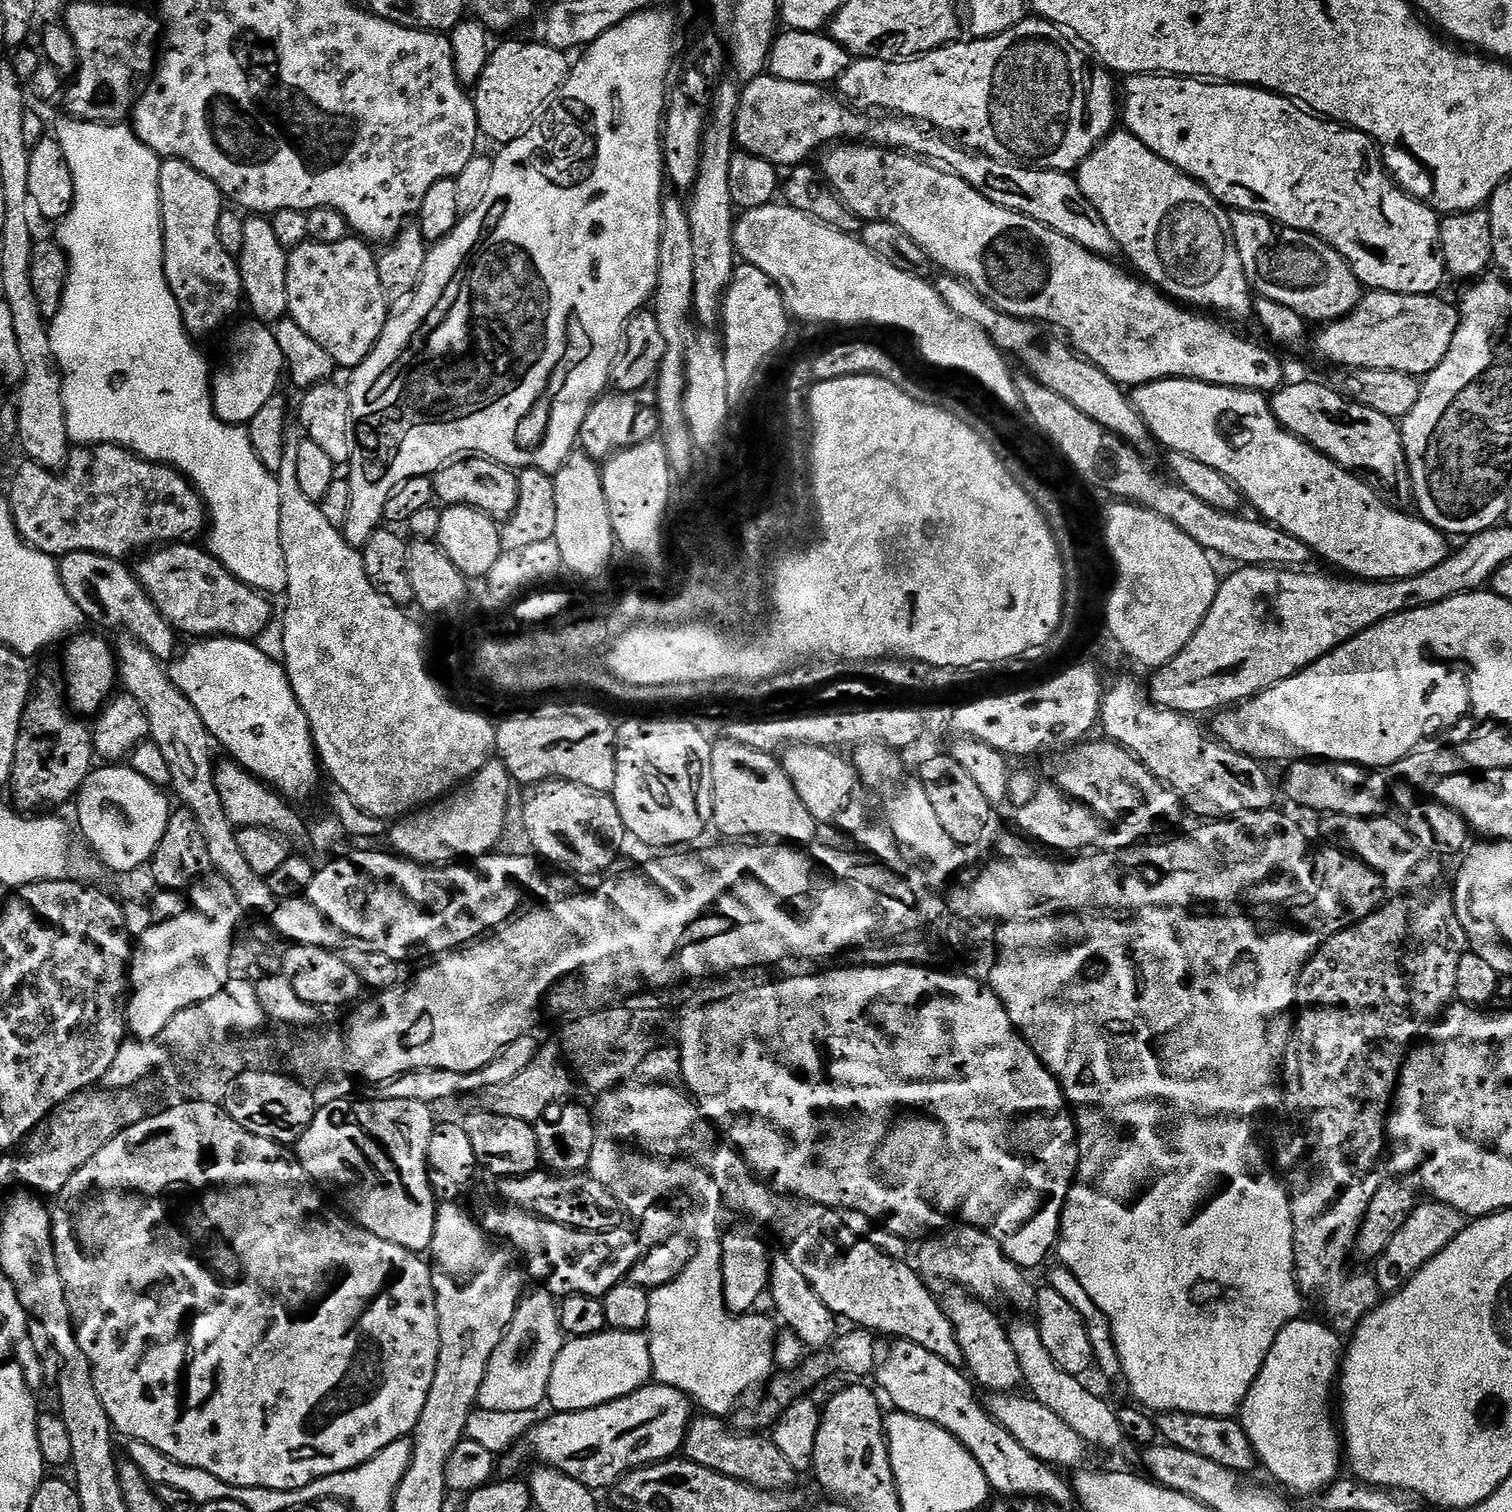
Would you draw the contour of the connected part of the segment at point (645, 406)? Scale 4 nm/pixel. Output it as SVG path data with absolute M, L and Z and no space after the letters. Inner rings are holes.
M617 392L605 394L592 405L580 427L579 447L597 462L603 462L623 448L632 448L653 439L661 431L660 412L656 409L656 393Z

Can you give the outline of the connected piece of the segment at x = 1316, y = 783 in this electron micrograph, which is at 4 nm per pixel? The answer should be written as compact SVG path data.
M1309 759L1289 763L1287 768L1284 792L1294 803L1304 808L1313 808L1319 814L1358 818L1383 816L1389 811L1390 783L1383 771L1364 768L1360 764L1313 762Z

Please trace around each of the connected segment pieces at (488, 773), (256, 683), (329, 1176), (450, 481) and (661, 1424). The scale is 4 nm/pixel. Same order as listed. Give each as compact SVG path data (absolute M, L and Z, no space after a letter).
M493 758L451 794L397 819L390 828L391 847L404 859L429 866L440 866L453 858L489 855L499 845L496 843L504 832L504 823L508 820L508 795L512 788L514 781L506 766Z
M231 636L200 638L189 644L192 645L190 645L185 652L183 649L183 651L179 653L178 659L171 665L172 680L180 687L182 694L186 694L186 698L190 698L190 702L194 702L194 710L198 710L198 714L202 714L202 722L206 722L206 730L210 730L213 741L215 741L221 749L224 747L225 750L228 751L227 755L235 760L237 764L241 764L247 772L263 780L265 784L275 788L277 792L283 794L285 797L293 798L292 796L310 795L320 784L322 768L318 763L316 744L312 740L312 727L306 718L306 714L302 710L302 706L298 702L298 698L294 694L292 684L288 680L288 674L284 670L283 663L281 663L279 659L271 660L262 649L255 648L257 646L255 643L247 640L233 640Z
M356 1099L335 1100L317 1107L314 1122L294 1146L296 1161L313 1182L320 1186L329 1184L340 1195L343 1207L360 1227L386 1242L394 1242L394 1246L427 1253L432 1247L438 1207L428 1181L428 1147L437 1126L437 1121L432 1120L433 1109L413 1100Z
M456 458L439 468L432 476L436 500L441 505L461 504L476 508L497 522L508 520L518 506L519 475L504 464L483 458Z
M649 1382L644 1385L644 1387L639 1388L637 1392L632 1392L629 1396L623 1396L620 1400L615 1400L614 1402L606 1402L602 1406L597 1408L591 1408L590 1410L582 1410L581 1412L558 1412L549 1415L547 1418L540 1421L540 1423L534 1425L530 1431L528 1431L527 1436L524 1437L522 1444L523 1447L528 1447L528 1452L530 1455L536 1459L541 1465L556 1468L562 1474L566 1474L570 1478L574 1478L578 1482L582 1482L582 1486L591 1488L593 1490L601 1490L600 1488L611 1489L615 1485L616 1481L620 1477L625 1476L627 1472L631 1472L634 1468L643 1468L645 1464L655 1464L661 1460L673 1459L683 1449L684 1439L688 1433L688 1425L692 1423L694 1419L694 1405L691 1400L689 1400L685 1392L679 1392L674 1390L670 1386L665 1384L658 1384L655 1382Z

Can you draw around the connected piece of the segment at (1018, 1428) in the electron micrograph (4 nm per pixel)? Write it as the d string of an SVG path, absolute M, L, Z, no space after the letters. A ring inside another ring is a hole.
M1008 1392L991 1393L987 1397L989 1400L986 1400L989 1414L1020 1443L1022 1450L1030 1450L1030 1454L1034 1454L1034 1458L1038 1458L1042 1463L1051 1464L1060 1470L1079 1469L1083 1465L1080 1463L1084 1460L1086 1442L1078 1438L1078 1434L1070 1430L1070 1426L1062 1422L1062 1418L1054 1414L1052 1408L1042 1406L1042 1402L1035 1398L1020 1395Z

